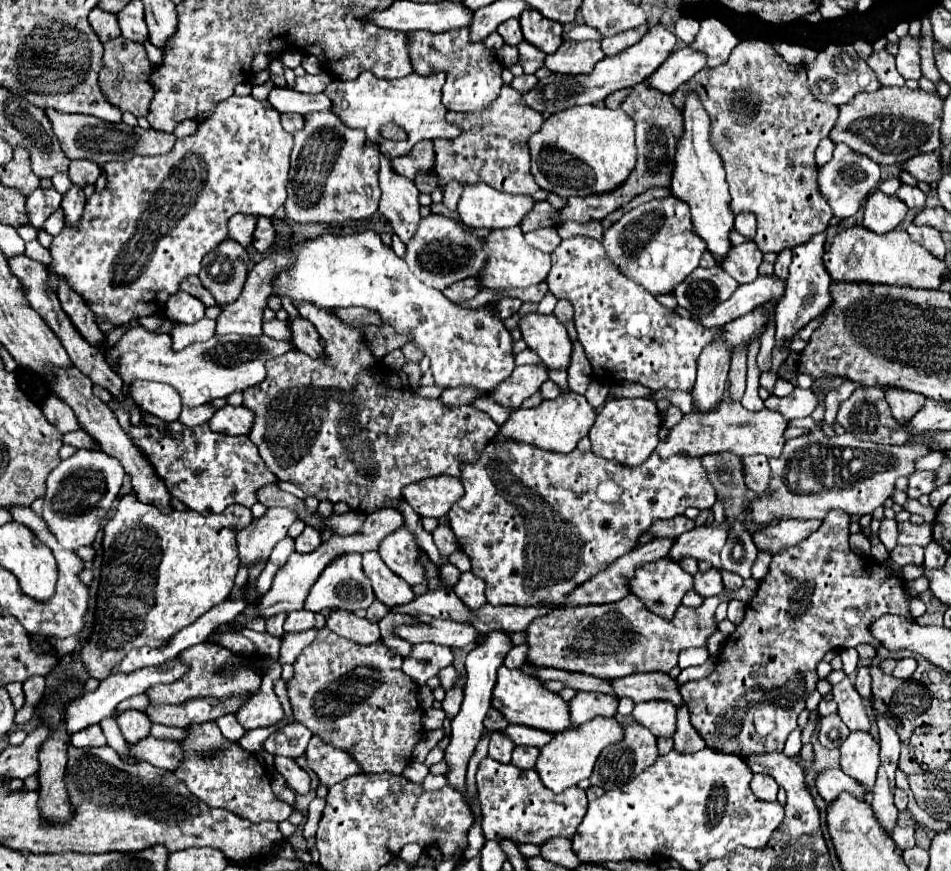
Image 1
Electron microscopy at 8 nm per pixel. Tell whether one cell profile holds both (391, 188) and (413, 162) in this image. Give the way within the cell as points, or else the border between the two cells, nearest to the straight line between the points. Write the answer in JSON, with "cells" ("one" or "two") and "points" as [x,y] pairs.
{"cells":"two","points":[[391,160],[392,167],[394,168],[394,171],[396,173],[399,173],[404,177],[408,177],[408,179],[415,180]]}

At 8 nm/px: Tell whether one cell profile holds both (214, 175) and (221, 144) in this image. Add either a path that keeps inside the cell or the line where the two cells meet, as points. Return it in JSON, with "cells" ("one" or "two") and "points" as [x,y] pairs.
{"cells":"one","points":[[224,160]]}

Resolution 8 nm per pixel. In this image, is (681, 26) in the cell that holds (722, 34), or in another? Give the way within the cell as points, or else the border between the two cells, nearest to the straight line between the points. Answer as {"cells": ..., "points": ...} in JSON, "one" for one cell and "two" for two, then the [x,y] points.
{"cells":"two","points":[[689,45],[697,37],[699,31],[699,21]]}

